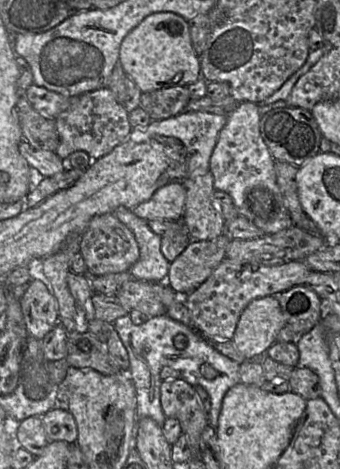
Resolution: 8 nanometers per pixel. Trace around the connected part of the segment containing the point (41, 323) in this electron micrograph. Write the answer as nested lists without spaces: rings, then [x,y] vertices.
[[[31,279],[19,299],[28,335],[42,340],[58,323],[58,305],[43,279]]]

